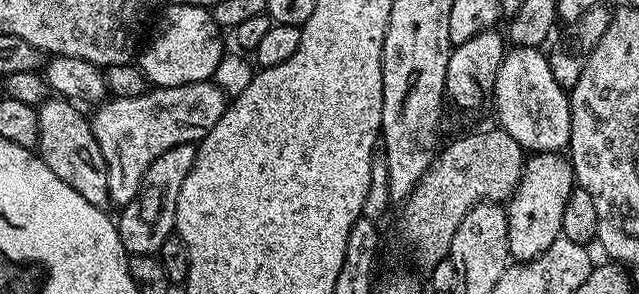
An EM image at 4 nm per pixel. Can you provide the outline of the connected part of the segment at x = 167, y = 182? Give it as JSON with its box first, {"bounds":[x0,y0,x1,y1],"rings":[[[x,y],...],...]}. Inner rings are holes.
{"bounds":[116,143,197,255],"rings":[[[192,143],[175,145],[175,149],[167,149],[163,157],[155,157],[155,161],[147,169],[141,182],[139,193],[127,204],[124,204],[121,219],[116,220],[117,232],[130,255],[157,255],[163,241],[174,234],[177,226],[177,202],[179,189],[183,189],[183,181],[189,175],[191,165],[195,165],[197,148]]]}

